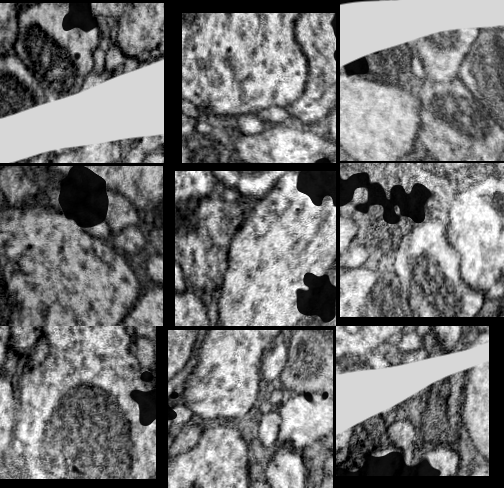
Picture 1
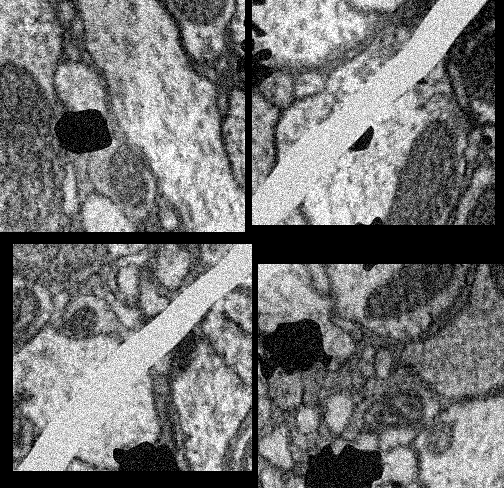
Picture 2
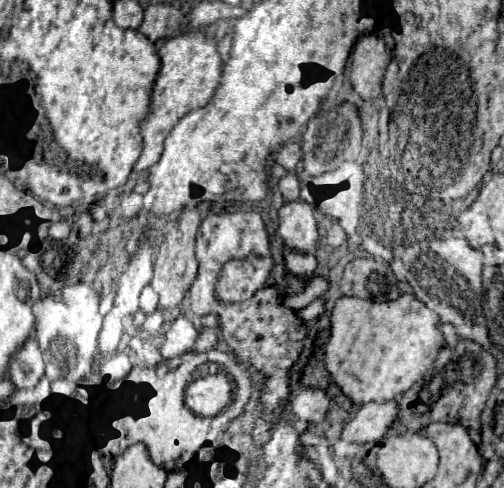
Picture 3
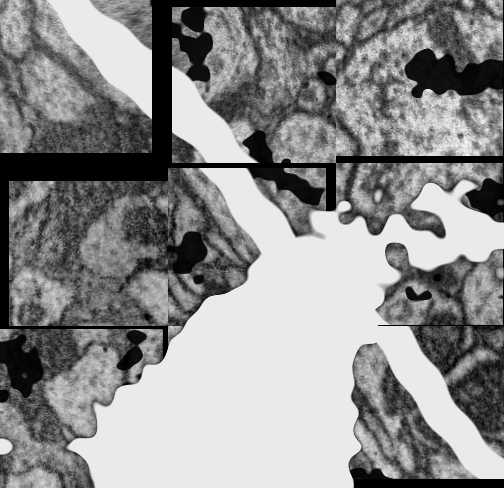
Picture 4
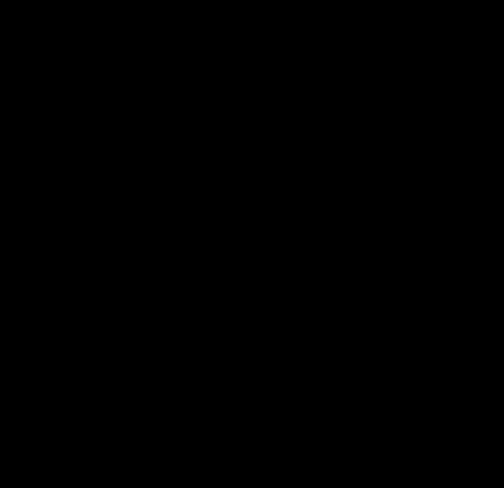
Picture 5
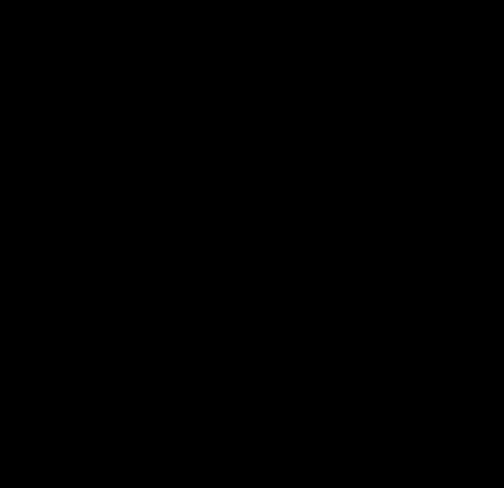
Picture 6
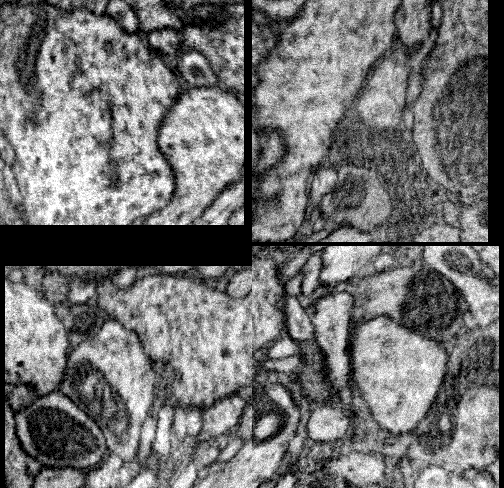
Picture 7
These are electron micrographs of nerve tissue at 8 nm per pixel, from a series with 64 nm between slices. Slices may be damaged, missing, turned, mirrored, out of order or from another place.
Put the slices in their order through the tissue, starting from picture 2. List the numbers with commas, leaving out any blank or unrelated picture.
2, 3, 1, 7, 4

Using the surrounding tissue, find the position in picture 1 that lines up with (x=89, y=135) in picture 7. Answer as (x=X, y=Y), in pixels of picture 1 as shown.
(x=232, y=24)

